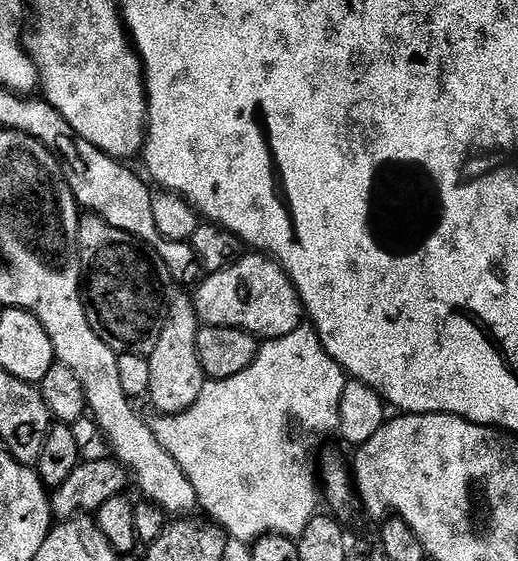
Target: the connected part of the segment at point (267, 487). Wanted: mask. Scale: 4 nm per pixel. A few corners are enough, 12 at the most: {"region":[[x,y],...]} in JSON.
{"region":[[314,327],[149,426],[232,540],[320,510],[295,431],[334,436],[347,372]]}

